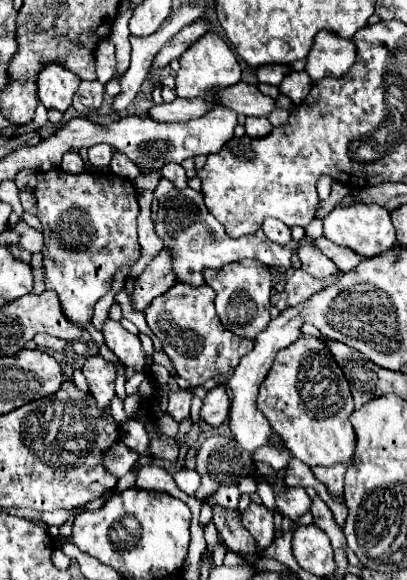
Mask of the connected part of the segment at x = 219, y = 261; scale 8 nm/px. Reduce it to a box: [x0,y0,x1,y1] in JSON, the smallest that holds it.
[154,188,298,286]

